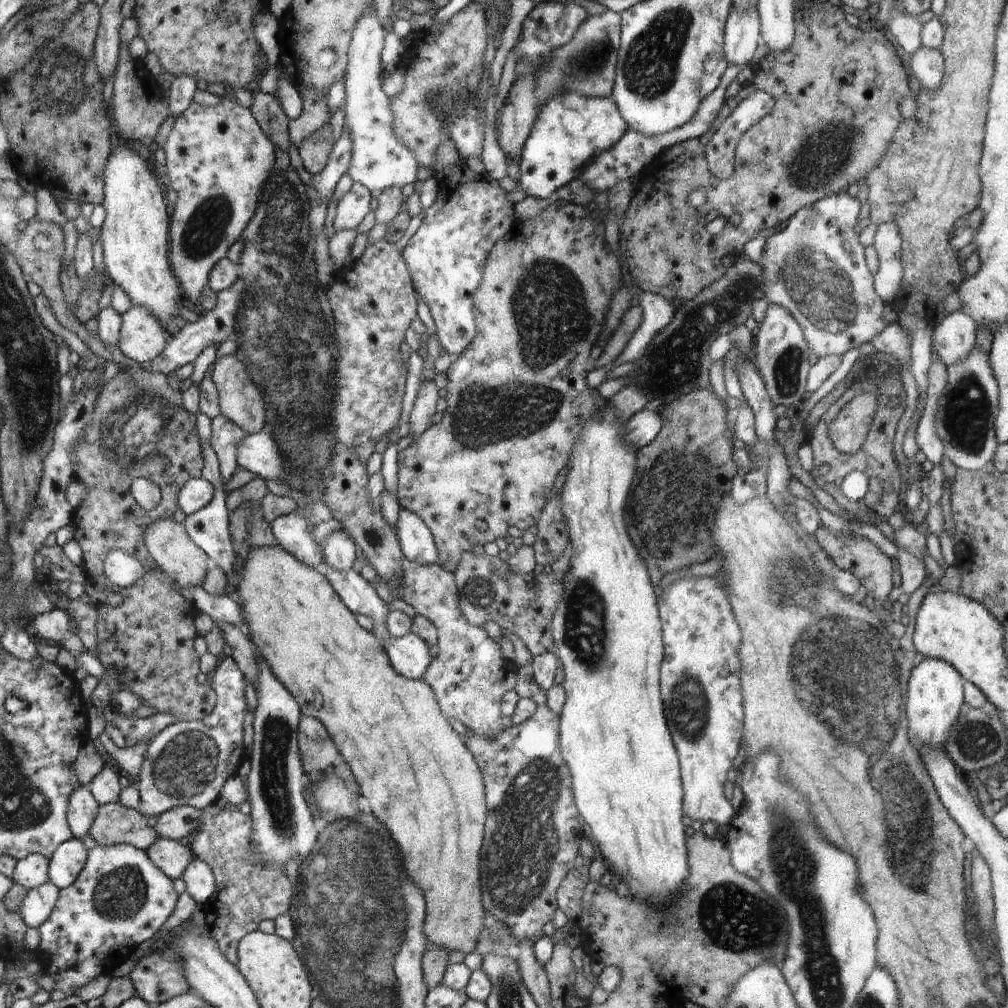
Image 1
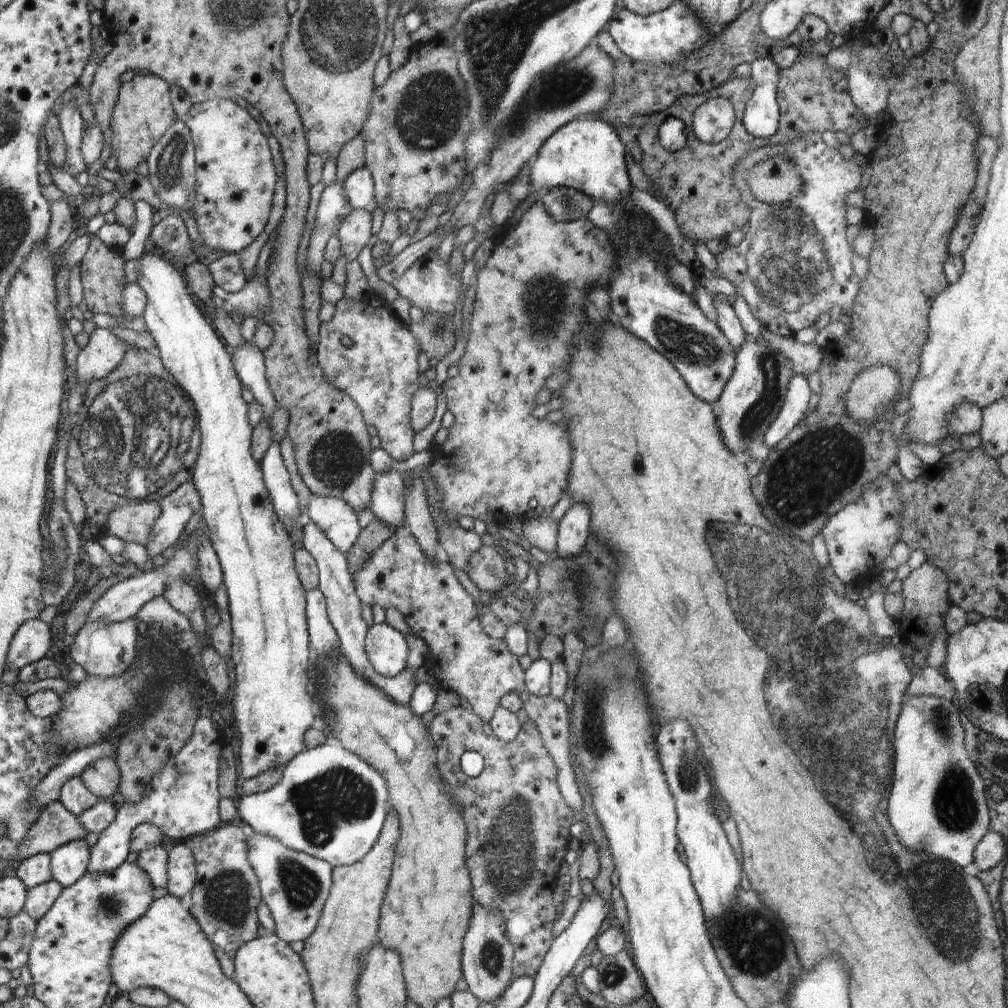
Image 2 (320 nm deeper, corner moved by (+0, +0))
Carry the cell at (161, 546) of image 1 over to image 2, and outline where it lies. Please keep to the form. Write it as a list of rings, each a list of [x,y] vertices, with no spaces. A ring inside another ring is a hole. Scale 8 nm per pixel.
[[[132,501],[132,504],[116,507],[105,524],[106,534],[117,536],[120,540],[132,541],[141,544],[145,548],[145,544],[151,539],[151,530],[155,526],[156,519],[162,514],[162,506],[159,501]]]

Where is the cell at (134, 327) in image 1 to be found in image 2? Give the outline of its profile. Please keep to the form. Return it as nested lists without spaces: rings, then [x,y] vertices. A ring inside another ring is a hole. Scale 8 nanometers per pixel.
[[[96,328],[78,354],[77,380],[94,383],[106,379],[122,362],[128,347],[130,345],[121,341],[111,330]]]

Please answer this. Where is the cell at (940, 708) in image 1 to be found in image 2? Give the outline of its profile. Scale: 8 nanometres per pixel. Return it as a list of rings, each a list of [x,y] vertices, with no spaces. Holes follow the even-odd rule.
[[[906,695],[895,726],[894,784],[888,818],[904,848],[924,851],[959,867],[973,862],[979,840],[990,830],[984,774],[968,757],[959,708],[950,698]]]

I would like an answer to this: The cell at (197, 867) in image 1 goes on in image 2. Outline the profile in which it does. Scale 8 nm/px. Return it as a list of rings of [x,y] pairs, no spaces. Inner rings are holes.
[[[178,843],[167,854],[168,894],[179,897],[188,894],[197,881],[197,870],[192,851],[184,844]]]

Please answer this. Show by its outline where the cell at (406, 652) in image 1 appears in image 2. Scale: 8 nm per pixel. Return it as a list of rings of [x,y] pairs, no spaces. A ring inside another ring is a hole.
[[[374,623],[367,630],[365,646],[374,670],[385,677],[393,677],[406,670],[407,640],[387,623]]]

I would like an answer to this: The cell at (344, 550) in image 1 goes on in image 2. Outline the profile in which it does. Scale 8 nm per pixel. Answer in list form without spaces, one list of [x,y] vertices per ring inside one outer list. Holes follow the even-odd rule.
[[[313,494],[306,519],[314,521],[343,553],[352,548],[361,533],[357,512],[342,499]]]

